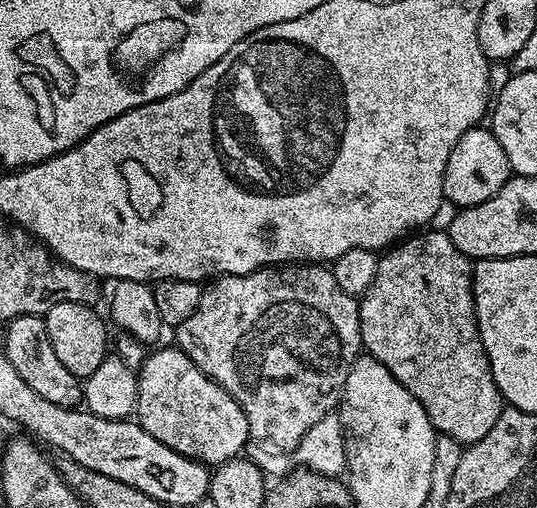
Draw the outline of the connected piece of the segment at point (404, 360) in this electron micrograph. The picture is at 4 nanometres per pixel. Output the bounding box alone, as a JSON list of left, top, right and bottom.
[358,229,505,444]

